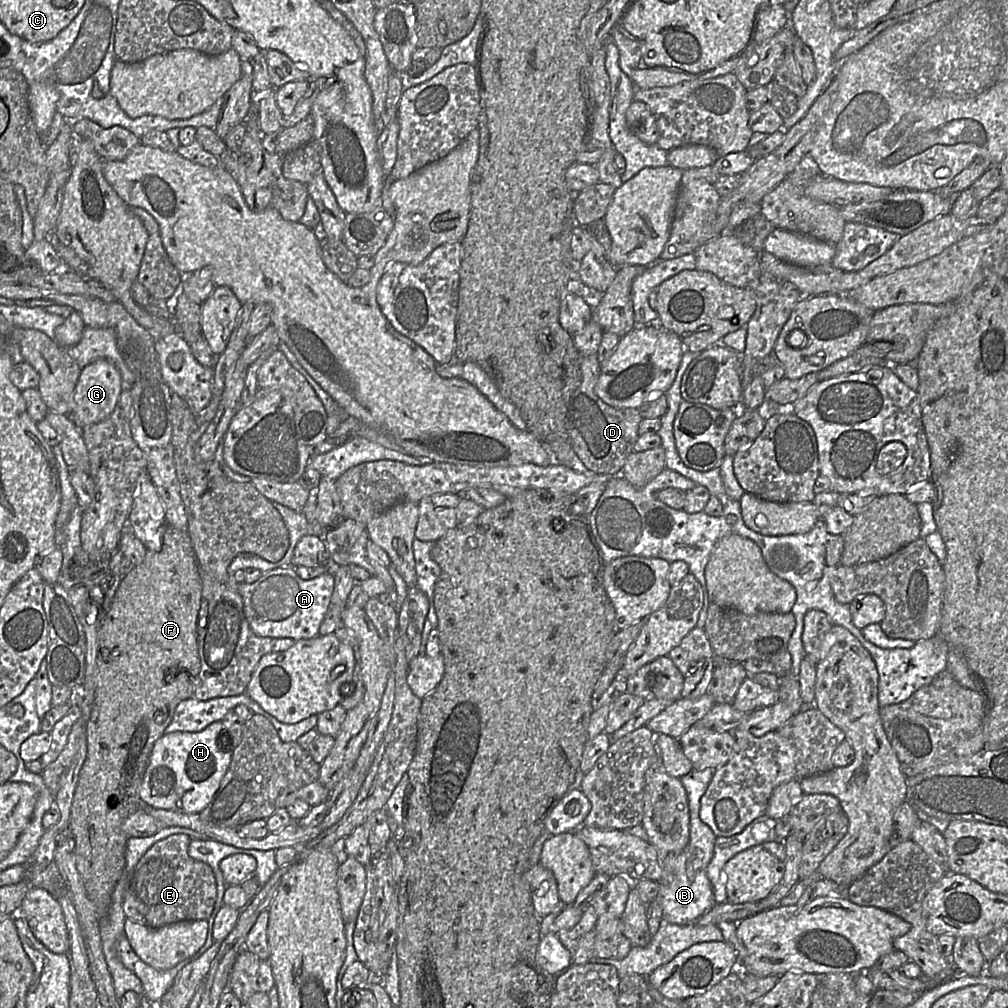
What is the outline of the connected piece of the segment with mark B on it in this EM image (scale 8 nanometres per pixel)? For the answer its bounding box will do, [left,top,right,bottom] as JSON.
[655,769,716,925]

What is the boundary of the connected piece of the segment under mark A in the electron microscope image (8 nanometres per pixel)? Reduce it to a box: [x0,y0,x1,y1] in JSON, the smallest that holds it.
[226,553,335,641]

